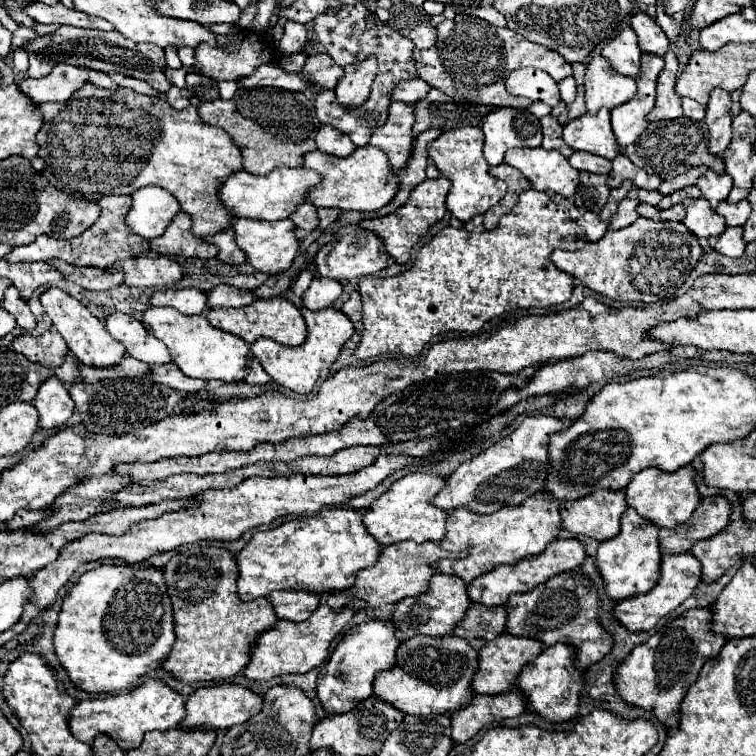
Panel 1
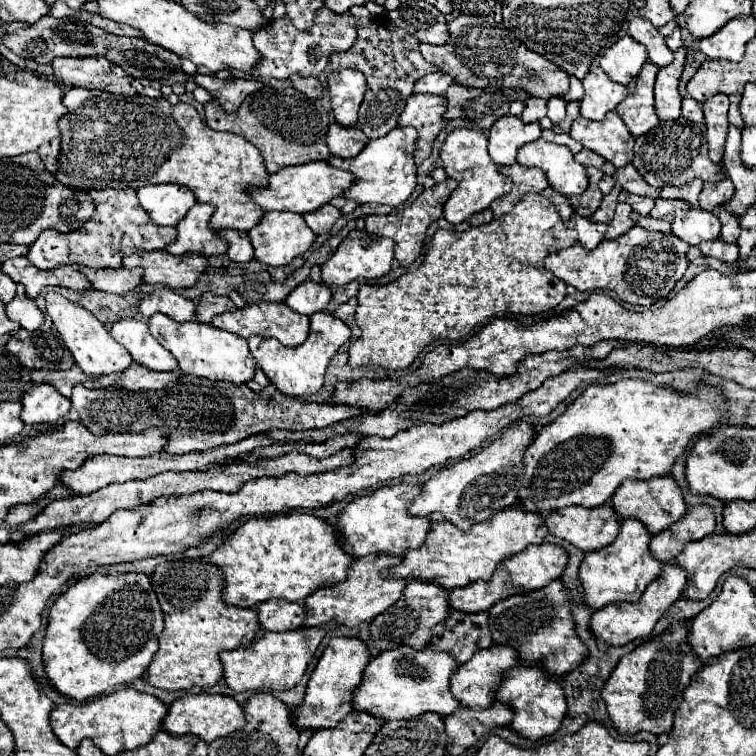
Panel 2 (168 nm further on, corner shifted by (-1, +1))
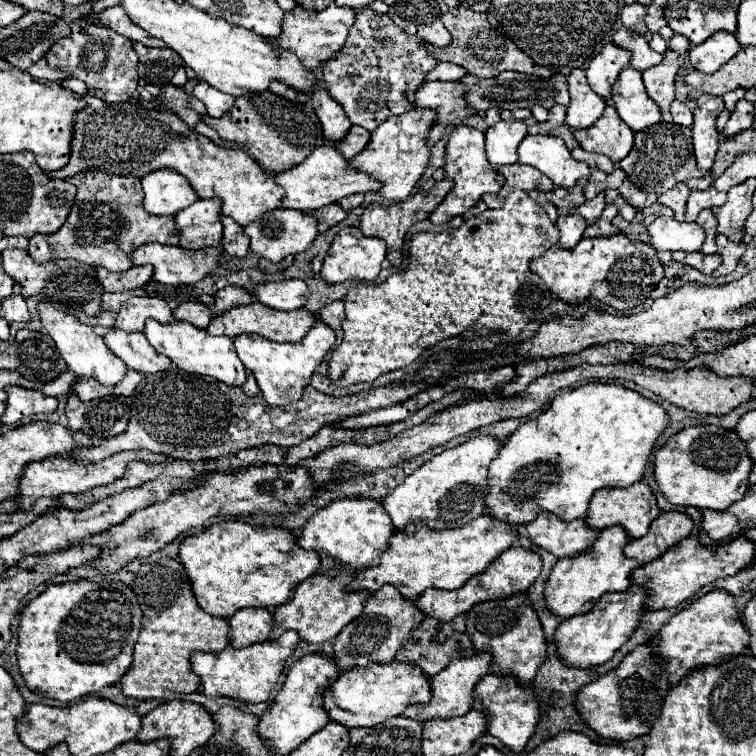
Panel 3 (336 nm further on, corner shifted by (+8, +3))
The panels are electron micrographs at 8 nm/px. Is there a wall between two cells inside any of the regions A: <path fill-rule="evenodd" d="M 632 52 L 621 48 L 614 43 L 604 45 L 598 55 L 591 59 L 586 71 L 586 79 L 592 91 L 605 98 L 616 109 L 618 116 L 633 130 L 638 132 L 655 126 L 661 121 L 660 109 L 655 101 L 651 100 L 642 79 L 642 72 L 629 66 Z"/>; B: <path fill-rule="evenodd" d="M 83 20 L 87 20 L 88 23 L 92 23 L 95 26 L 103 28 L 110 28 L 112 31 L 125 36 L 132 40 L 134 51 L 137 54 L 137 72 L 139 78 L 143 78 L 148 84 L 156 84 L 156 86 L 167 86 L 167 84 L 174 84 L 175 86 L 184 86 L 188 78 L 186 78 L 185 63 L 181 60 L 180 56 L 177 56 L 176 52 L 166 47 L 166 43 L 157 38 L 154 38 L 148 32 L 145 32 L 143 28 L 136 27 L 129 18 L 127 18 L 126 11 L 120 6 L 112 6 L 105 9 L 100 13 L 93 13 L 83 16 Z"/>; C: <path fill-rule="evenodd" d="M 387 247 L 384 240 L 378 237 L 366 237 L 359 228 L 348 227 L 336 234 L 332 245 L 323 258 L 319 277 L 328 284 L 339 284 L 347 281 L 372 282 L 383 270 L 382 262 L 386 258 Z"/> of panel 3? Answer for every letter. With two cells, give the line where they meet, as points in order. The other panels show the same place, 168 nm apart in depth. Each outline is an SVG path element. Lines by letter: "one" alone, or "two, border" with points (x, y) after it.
A: two, border (628, 66), (617, 75), (611, 87), (610, 101)
B: two, border (133, 43), (139, 41), (147, 46), (165, 47)
C: one

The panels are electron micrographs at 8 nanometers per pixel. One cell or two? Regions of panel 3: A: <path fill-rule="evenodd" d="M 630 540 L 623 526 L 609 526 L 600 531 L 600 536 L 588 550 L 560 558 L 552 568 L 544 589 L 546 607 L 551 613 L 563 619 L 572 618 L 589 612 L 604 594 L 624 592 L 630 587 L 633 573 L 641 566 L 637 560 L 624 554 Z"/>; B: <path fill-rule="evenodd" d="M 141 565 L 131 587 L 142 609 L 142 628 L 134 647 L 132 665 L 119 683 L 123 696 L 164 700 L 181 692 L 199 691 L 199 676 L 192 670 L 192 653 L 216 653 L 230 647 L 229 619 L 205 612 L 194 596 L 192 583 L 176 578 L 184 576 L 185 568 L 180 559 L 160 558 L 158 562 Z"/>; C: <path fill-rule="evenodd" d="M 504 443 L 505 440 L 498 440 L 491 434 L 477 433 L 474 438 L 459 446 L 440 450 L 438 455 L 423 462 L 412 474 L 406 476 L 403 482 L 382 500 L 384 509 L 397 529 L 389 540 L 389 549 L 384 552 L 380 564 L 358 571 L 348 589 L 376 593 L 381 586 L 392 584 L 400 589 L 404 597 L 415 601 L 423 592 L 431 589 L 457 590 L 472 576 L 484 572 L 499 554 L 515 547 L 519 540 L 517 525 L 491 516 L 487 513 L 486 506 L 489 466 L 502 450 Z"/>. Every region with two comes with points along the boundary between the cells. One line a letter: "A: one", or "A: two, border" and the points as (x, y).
A: one
B: one
C: two, border (486, 513), (481, 513), (459, 527), (433, 529), (421, 519), (417, 519), (397, 531)

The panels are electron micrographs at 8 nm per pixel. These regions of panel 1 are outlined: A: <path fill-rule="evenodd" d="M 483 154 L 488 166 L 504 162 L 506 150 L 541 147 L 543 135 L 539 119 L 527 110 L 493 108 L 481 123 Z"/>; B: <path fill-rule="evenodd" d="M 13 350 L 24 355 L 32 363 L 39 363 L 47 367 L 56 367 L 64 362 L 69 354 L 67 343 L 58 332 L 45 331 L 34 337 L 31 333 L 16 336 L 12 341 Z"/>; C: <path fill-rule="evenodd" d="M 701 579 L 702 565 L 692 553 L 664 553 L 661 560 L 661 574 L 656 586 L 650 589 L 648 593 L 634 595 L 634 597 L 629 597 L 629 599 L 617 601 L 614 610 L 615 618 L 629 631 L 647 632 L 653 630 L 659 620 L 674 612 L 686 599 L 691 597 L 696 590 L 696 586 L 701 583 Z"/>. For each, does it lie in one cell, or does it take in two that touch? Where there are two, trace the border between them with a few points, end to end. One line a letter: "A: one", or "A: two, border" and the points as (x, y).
A: one
B: one
C: one

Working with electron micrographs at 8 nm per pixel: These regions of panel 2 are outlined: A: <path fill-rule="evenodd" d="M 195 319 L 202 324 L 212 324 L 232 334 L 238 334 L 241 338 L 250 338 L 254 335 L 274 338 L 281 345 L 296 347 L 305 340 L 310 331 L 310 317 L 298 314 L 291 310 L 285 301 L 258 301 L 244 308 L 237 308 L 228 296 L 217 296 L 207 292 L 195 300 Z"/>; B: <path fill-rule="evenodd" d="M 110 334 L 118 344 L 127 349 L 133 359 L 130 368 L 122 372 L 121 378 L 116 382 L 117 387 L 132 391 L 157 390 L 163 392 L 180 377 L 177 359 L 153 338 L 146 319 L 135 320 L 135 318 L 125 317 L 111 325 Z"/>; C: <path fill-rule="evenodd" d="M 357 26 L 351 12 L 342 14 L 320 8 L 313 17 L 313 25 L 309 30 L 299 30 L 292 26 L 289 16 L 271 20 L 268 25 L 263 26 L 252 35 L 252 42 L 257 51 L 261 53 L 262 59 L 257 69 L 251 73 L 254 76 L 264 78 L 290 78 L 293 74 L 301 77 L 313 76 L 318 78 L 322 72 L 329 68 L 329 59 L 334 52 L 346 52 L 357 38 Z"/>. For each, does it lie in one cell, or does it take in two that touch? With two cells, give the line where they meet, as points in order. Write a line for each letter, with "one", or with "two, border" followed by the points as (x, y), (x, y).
A: two, border (238, 308), (218, 313), (211, 322)
B: two, border (133, 363), (140, 363), (155, 371), (178, 371)
C: one

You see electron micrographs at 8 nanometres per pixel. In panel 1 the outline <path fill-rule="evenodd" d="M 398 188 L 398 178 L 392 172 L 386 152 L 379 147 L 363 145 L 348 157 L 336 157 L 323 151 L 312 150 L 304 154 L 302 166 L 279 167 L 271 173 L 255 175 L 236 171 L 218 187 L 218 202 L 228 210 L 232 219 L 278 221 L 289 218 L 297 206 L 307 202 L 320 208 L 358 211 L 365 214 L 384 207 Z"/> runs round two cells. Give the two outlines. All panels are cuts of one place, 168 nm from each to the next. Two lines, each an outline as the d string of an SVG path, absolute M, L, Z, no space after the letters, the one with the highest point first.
M363 145L348 157L336 157L323 151L312 150L304 154L302 168L320 174L320 182L307 191L305 202L320 208L358 211L365 214L384 207L391 201L398 188L398 178L392 172L386 152L379 147Z
M279 167L271 173L255 175L246 171L236 171L218 187L218 202L228 210L232 219L257 219L257 221L278 221L289 218L297 206L305 202L310 187L320 182L316 171Z

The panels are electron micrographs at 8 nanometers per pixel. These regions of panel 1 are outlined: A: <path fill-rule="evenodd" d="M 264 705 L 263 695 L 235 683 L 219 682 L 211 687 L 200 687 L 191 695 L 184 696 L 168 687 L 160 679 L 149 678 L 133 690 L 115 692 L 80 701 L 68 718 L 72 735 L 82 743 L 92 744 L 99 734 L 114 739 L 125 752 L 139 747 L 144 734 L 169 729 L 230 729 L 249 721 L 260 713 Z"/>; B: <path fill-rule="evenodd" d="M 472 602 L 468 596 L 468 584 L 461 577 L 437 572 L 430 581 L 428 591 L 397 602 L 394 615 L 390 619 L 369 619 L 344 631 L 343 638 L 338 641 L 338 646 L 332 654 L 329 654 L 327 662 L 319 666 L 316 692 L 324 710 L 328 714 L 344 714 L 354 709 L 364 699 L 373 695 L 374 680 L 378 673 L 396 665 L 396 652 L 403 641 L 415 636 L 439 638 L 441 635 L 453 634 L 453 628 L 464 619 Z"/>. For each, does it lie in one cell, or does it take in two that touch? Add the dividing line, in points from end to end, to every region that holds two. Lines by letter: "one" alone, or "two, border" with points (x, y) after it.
A: two, border (187, 696), (185, 700), (185, 715), (179, 722), (180, 725)
B: two, border (391, 617), (394, 626), (399, 631), (398, 636), (403, 640)

